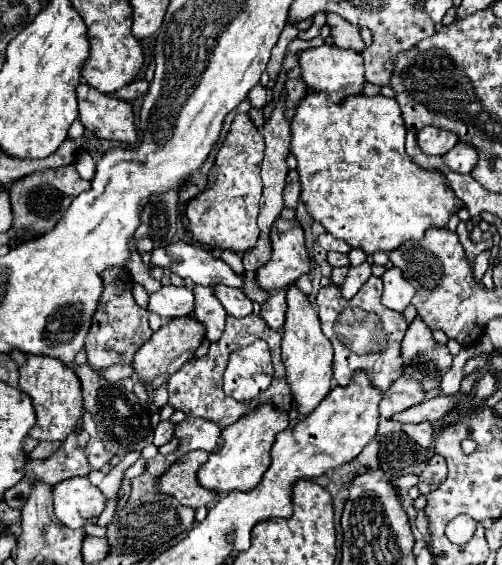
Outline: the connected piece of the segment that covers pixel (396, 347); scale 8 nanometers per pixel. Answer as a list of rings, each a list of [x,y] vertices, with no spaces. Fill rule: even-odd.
[[[370,276],[358,294],[350,300],[342,296],[338,286],[324,286],[316,298],[318,316],[322,322],[324,336],[330,338],[334,346],[334,378],[340,386],[350,382],[350,376],[358,370],[366,370],[370,380],[382,392],[402,374],[402,356],[400,342],[408,328],[408,322],[402,314],[388,310],[382,304],[382,280]]]

